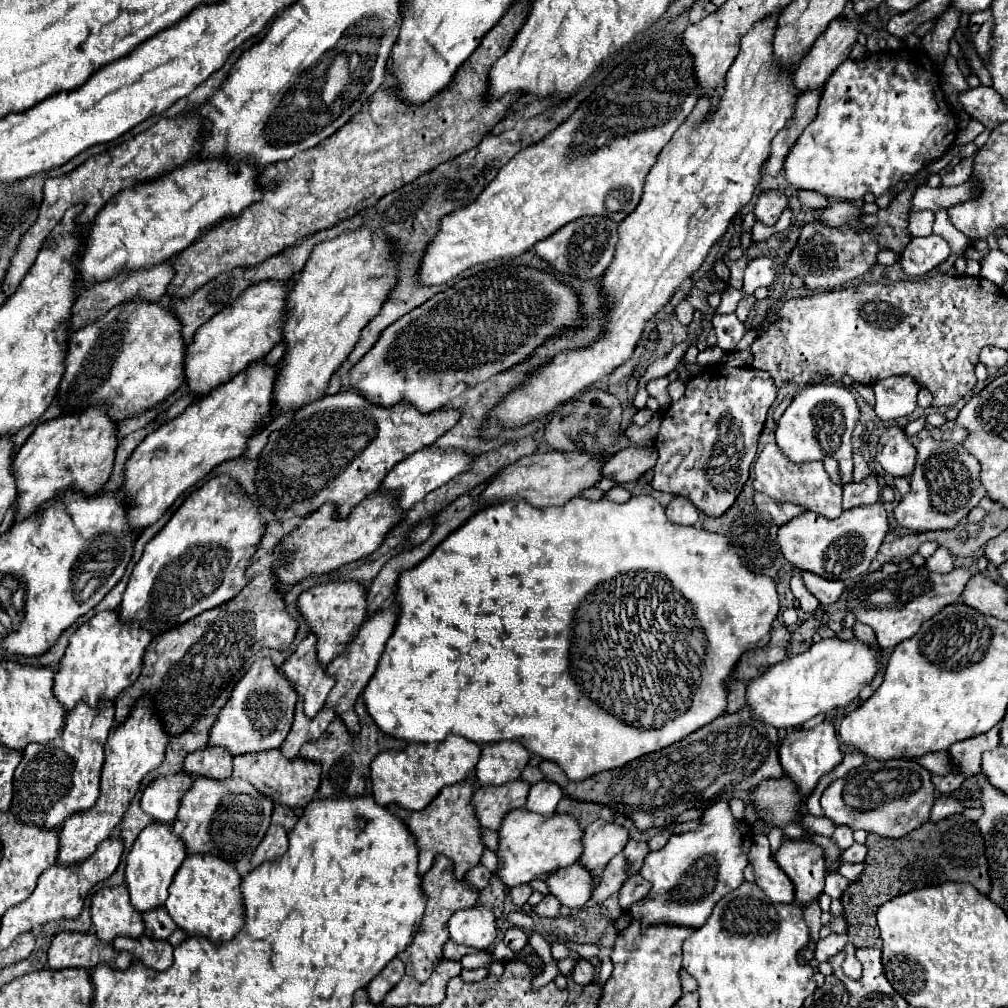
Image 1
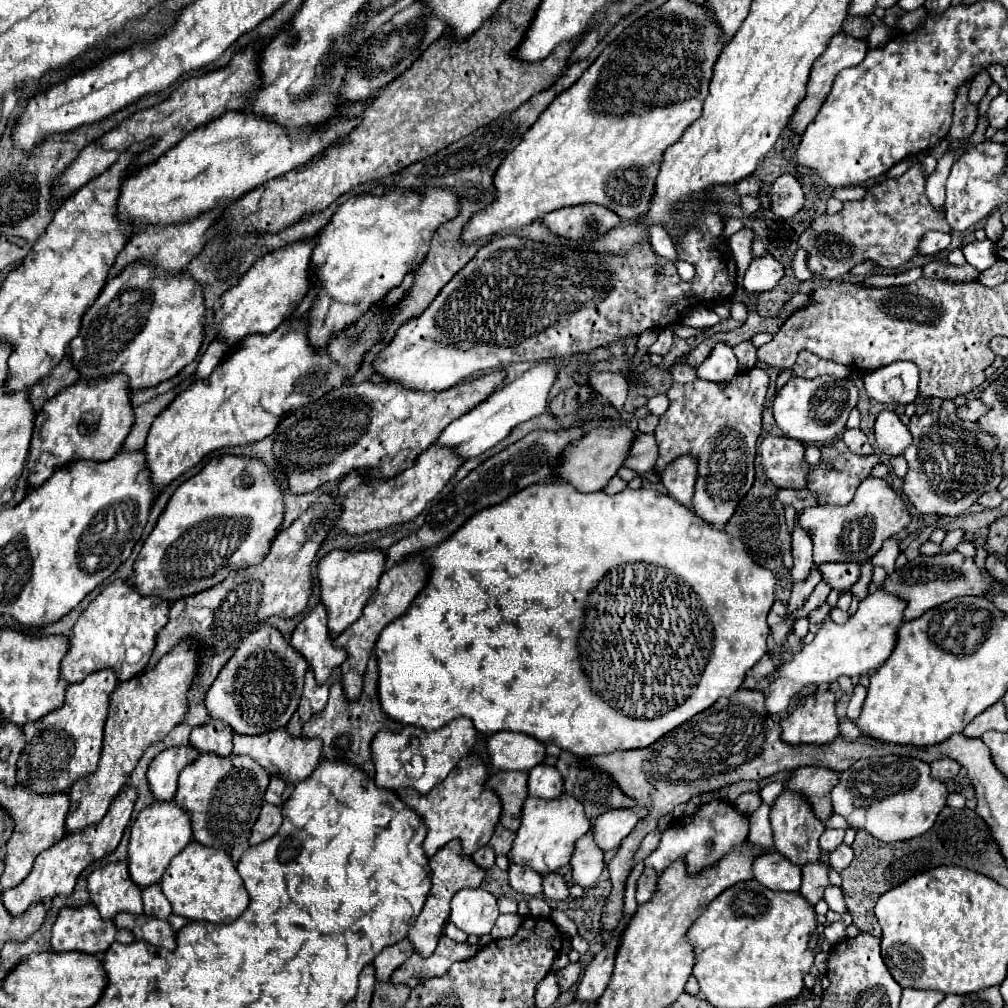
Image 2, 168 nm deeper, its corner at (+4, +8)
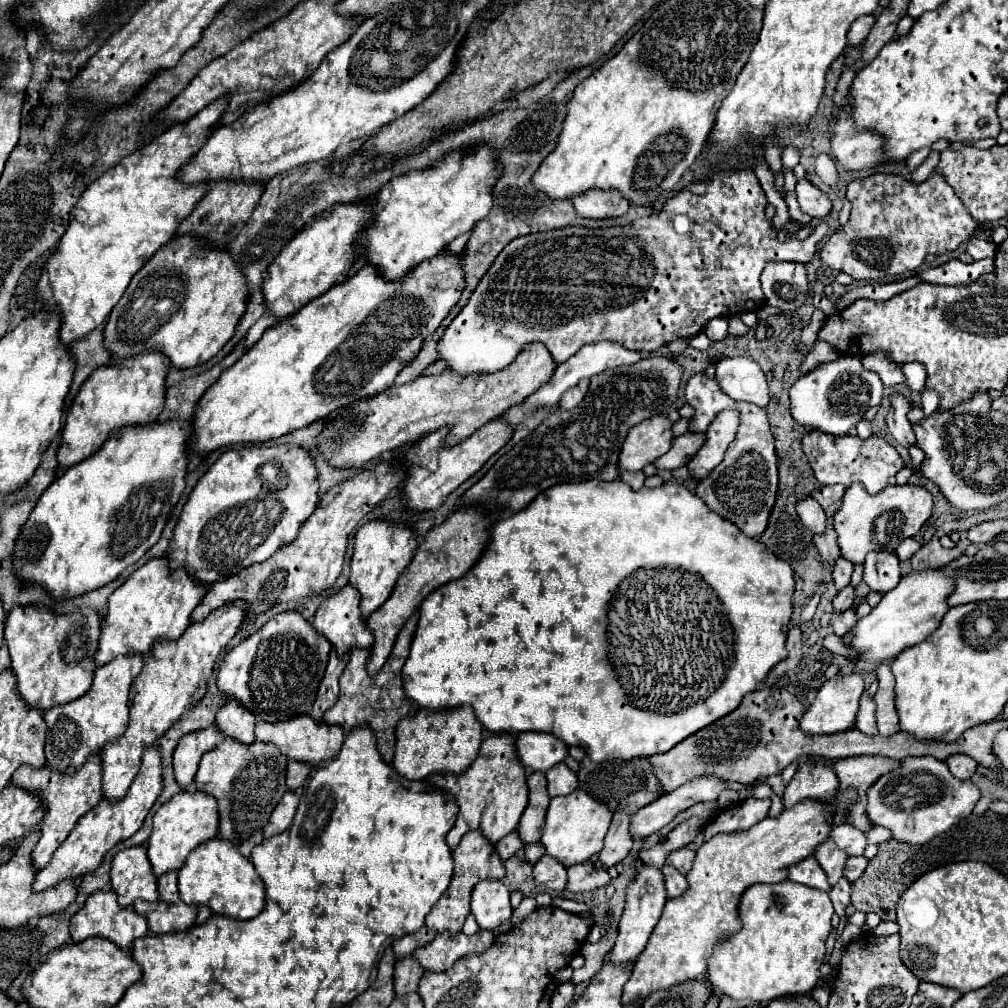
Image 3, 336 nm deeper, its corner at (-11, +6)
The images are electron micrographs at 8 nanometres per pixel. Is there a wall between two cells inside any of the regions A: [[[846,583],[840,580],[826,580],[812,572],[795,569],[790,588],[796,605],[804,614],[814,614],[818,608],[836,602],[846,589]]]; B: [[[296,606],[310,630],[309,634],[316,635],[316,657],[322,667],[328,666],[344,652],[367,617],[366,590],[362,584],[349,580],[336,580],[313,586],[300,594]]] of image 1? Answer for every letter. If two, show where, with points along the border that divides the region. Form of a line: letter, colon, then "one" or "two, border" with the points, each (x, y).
A: two, border (803, 571), (800, 575), (803, 585), (822, 605)
B: one

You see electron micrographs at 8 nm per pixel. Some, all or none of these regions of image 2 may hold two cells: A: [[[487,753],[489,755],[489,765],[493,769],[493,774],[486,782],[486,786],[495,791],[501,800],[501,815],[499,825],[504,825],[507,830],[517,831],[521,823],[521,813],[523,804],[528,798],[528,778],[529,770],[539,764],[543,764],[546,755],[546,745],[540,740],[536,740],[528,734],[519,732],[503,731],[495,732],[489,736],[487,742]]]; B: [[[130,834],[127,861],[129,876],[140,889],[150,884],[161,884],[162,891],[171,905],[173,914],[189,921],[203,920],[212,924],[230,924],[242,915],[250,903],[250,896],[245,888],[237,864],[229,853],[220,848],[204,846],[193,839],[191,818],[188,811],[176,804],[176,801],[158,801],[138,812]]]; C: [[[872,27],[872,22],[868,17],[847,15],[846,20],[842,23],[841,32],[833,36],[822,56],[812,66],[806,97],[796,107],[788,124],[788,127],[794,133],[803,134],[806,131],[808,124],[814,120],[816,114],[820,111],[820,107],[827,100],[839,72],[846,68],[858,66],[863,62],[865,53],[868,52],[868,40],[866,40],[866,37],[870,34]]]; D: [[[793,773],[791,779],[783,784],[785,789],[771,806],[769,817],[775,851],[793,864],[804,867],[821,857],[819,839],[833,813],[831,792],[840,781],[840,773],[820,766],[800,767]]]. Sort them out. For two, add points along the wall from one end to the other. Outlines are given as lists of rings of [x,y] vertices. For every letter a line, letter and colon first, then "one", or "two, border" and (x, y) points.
A: two, border (494, 770), (521, 769), (528, 771)
B: two, border (192, 838), (169, 862), (168, 867), (159, 879), (159, 883)
C: two, border (841, 32), (844, 31), (857, 38), (865, 37)
D: two, border (785, 789), (789, 788), (793, 792), (805, 795), (814, 814), (825, 822)

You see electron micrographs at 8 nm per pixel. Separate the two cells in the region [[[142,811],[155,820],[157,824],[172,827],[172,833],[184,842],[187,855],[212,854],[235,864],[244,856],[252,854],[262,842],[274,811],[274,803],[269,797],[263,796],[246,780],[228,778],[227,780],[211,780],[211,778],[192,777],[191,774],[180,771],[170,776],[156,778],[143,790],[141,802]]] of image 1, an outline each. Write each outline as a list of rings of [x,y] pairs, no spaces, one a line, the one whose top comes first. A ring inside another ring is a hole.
[[[180,771],[170,776],[156,778],[143,790],[141,808],[157,824],[173,826],[176,822],[180,800],[190,789],[193,777]]]
[[[193,777],[190,789],[180,800],[172,833],[184,842],[187,855],[212,854],[234,865],[256,851],[271,826],[273,811],[272,800],[246,780]]]

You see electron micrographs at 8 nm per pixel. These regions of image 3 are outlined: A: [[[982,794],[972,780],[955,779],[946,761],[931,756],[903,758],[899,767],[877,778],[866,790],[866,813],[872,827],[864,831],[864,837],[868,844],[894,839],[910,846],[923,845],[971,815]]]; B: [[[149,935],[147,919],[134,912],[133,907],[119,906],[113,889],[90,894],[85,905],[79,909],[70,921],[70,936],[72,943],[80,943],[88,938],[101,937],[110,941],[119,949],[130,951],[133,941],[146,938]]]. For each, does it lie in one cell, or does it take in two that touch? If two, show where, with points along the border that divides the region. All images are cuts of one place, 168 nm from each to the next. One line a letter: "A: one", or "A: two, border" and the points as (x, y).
A: two, border (872, 825), (881, 825), (890, 833), (892, 838)
B: one

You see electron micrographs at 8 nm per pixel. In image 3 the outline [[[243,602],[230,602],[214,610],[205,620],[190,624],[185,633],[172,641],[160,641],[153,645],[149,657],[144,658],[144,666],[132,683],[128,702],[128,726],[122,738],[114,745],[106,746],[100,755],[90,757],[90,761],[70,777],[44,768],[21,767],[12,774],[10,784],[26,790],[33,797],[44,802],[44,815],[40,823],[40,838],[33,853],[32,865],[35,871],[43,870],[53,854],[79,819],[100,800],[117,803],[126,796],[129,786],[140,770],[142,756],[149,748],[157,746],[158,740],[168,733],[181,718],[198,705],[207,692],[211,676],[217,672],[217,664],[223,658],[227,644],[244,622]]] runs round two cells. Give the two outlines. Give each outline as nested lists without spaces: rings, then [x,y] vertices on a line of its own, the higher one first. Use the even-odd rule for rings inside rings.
[[[230,602],[211,612],[205,620],[190,624],[177,640],[153,645],[149,657],[144,658],[141,673],[132,683],[127,730],[118,742],[106,746],[100,753],[104,799],[112,803],[123,800],[140,770],[144,752],[157,746],[158,740],[205,696],[207,684],[217,672],[227,644],[238,633],[245,617],[243,602]]]
[[[100,755],[90,757],[90,761],[70,777],[48,769],[47,765],[38,769],[24,766],[12,774],[10,784],[26,790],[44,802],[44,815],[39,827],[40,838],[31,853],[35,871],[43,870],[47,866],[55,850],[67,839],[79,819],[104,799],[101,780]]]

